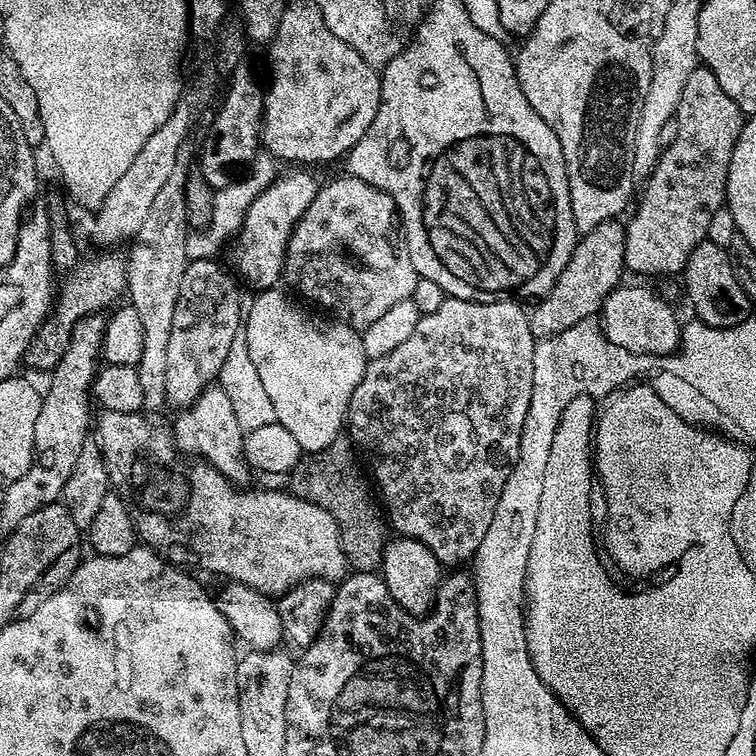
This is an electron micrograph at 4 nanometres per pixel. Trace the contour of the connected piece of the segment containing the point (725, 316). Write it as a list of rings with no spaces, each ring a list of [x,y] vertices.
[[[704,240],[694,246],[694,254],[686,262],[682,273],[684,292],[692,303],[695,319],[702,321],[706,326],[715,328],[733,328],[746,322],[753,315],[754,305],[750,298],[738,284],[735,278],[734,266],[729,249],[714,246],[714,242]]]

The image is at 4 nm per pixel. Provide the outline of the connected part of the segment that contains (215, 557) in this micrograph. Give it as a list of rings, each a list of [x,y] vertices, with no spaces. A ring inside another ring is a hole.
[[[101,411],[94,420],[94,436],[100,445],[100,453],[104,455],[106,470],[108,471],[108,483],[114,489],[115,495],[122,497],[126,502],[126,510],[134,522],[137,537],[145,545],[155,545],[157,543],[155,541],[156,535],[164,536],[164,540],[168,544],[176,544],[181,540],[186,547],[192,548],[193,554],[200,559],[202,567],[209,568],[210,571],[217,572],[220,576],[225,576],[223,578],[225,581],[245,584],[273,598],[283,596],[284,593],[290,591],[294,586],[298,586],[304,580],[330,580],[339,582],[348,575],[350,565],[344,553],[344,538],[340,535],[340,527],[336,519],[329,512],[322,510],[322,506],[318,506],[314,502],[306,502],[302,498],[292,495],[291,491],[288,490],[284,490],[284,492],[244,492],[248,490],[233,484],[217,468],[210,466],[204,460],[199,458],[180,458],[184,460],[176,460],[178,449],[169,425],[167,428],[166,425],[159,424],[158,421],[151,420],[150,417],[144,415],[148,414],[145,414],[143,411]]]

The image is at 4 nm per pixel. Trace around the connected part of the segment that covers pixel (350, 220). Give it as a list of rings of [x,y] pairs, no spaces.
[[[343,174],[337,180],[321,183],[317,197],[296,224],[285,254],[283,279],[289,280],[308,300],[313,300],[325,313],[362,330],[370,326],[398,302],[412,299],[412,291],[418,279],[410,262],[408,246],[404,243],[402,225],[394,198],[370,182],[362,182],[351,174]]]

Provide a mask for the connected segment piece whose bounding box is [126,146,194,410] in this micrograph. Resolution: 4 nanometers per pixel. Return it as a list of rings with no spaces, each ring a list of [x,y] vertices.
[[[184,146],[177,156],[177,165],[170,178],[163,183],[162,190],[155,195],[154,202],[143,225],[134,237],[132,253],[127,253],[128,287],[127,299],[134,310],[138,310],[138,322],[142,322],[142,358],[135,369],[142,385],[144,408],[165,407],[166,394],[166,348],[169,345],[170,328],[173,325],[174,306],[177,305],[179,286],[189,264],[186,254],[186,238],[190,231],[186,218],[186,178],[190,171],[188,159],[194,152]]]

